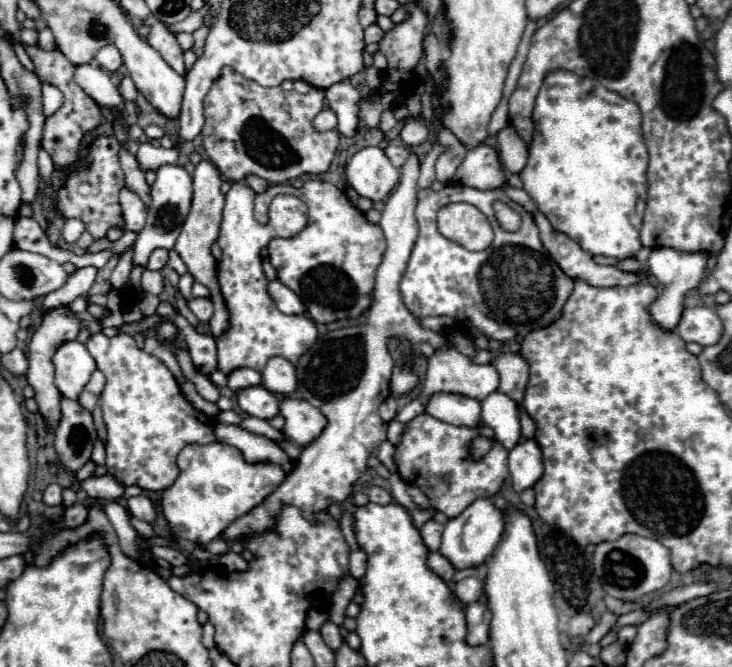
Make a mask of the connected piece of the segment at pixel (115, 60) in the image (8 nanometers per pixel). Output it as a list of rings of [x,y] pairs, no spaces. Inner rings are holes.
[[[103,46],[103,48],[97,52],[95,60],[97,60],[97,64],[99,64],[101,68],[105,68],[105,70],[109,70],[109,72],[115,72],[115,70],[123,64],[121,54],[117,52],[115,46]]]

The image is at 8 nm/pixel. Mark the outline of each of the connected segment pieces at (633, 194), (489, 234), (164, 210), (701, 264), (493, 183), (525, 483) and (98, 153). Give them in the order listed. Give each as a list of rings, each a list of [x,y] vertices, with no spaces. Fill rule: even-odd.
[[[567,70],[547,74],[545,84],[549,86],[541,86],[535,100],[535,134],[529,148],[529,160],[519,174],[523,190],[533,198],[551,226],[575,240],[585,252],[617,260],[635,256],[643,246],[639,232],[647,202],[649,166],[649,154],[641,134],[641,110],[621,94]]]
[[[465,202],[447,204],[439,210],[439,232],[467,250],[485,250],[493,242],[493,228],[487,216]]]
[[[165,164],[161,168],[157,168],[157,180],[151,186],[151,204],[147,208],[147,224],[141,230],[135,248],[133,248],[133,264],[141,264],[145,266],[151,252],[155,248],[165,248],[171,250],[175,246],[177,236],[181,234],[185,216],[189,214],[191,208],[191,198],[193,198],[193,180],[189,176],[189,172],[183,166],[177,164]]]
[[[655,248],[647,260],[649,268],[659,270],[659,284],[663,286],[663,292],[657,300],[653,300],[647,308],[651,320],[661,326],[663,330],[673,330],[677,326],[677,320],[681,318],[683,312],[683,300],[689,290],[697,288],[701,278],[705,276],[705,266],[707,266],[707,252],[683,252],[675,248]]]
[[[485,144],[467,150],[463,162],[455,172],[455,182],[457,180],[461,180],[461,184],[465,186],[481,190],[503,186],[505,176],[497,152]]]
[[[535,440],[519,442],[509,452],[509,472],[515,492],[531,488],[541,478],[541,450],[537,448]]]
[[[99,134],[93,140],[93,150],[87,150],[87,166],[79,166],[67,176],[67,182],[57,190],[57,214],[63,218],[79,218],[85,224],[85,230],[97,240],[105,238],[111,228],[123,228],[123,212],[119,206],[119,192],[125,186],[123,172],[119,166],[119,142],[113,136]]]

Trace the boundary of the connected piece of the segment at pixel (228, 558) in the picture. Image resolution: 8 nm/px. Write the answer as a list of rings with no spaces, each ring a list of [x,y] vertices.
[[[227,552],[227,554],[223,554],[221,558],[221,564],[227,568],[227,570],[245,570],[247,568],[247,562],[239,556],[239,554],[235,554],[235,552]]]

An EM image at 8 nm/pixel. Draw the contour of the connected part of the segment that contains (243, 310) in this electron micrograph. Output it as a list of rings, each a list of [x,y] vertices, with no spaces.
[[[233,182],[225,196],[223,220],[217,238],[217,244],[223,250],[223,256],[217,264],[217,278],[231,314],[229,332],[223,332],[219,338],[215,338],[219,370],[223,374],[229,374],[241,366],[261,372],[271,356],[285,356],[289,362],[297,364],[301,352],[305,352],[317,340],[317,326],[309,316],[281,314],[267,294],[267,278],[261,268],[261,248],[269,244],[273,232],[255,220],[253,202],[255,192],[245,182]]]

